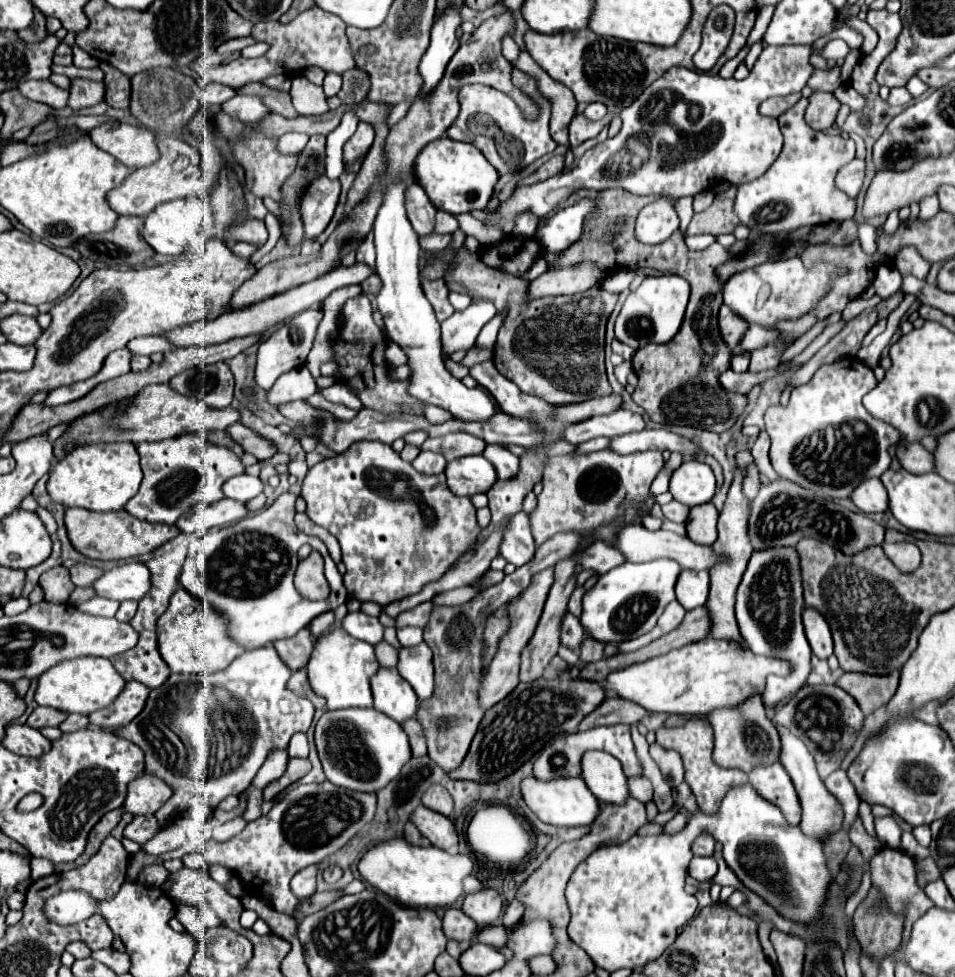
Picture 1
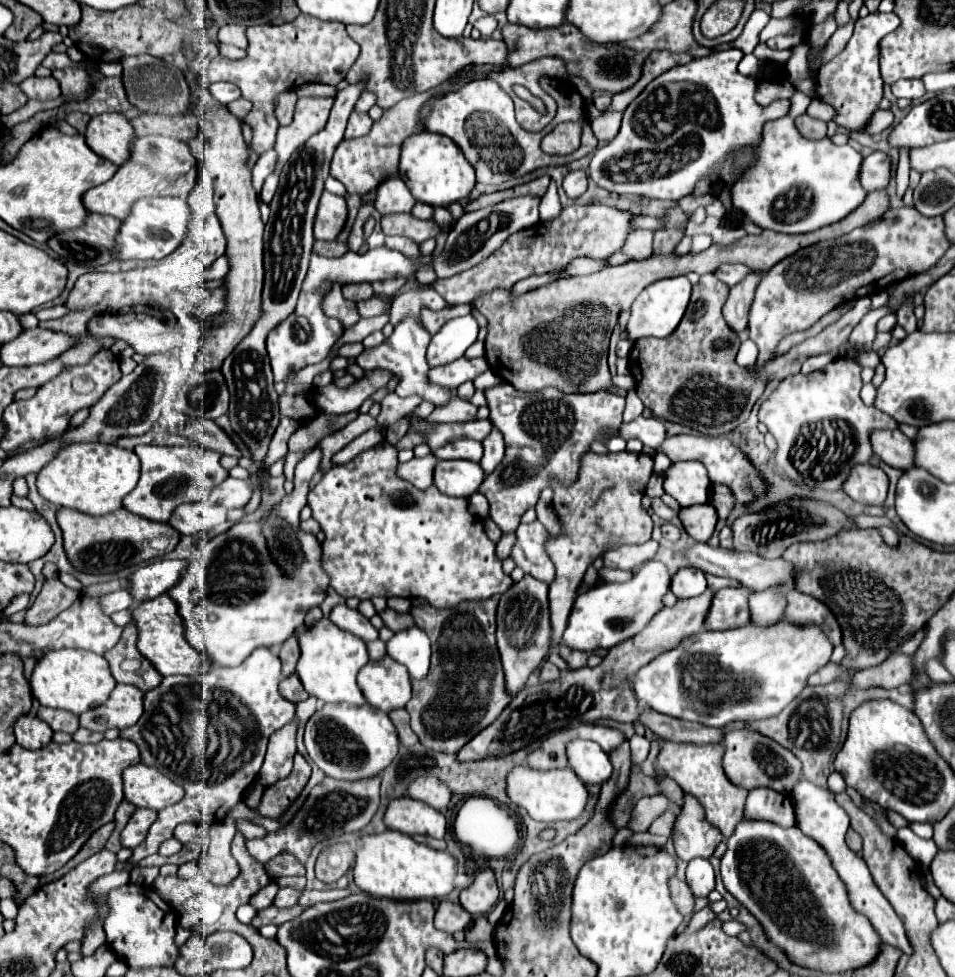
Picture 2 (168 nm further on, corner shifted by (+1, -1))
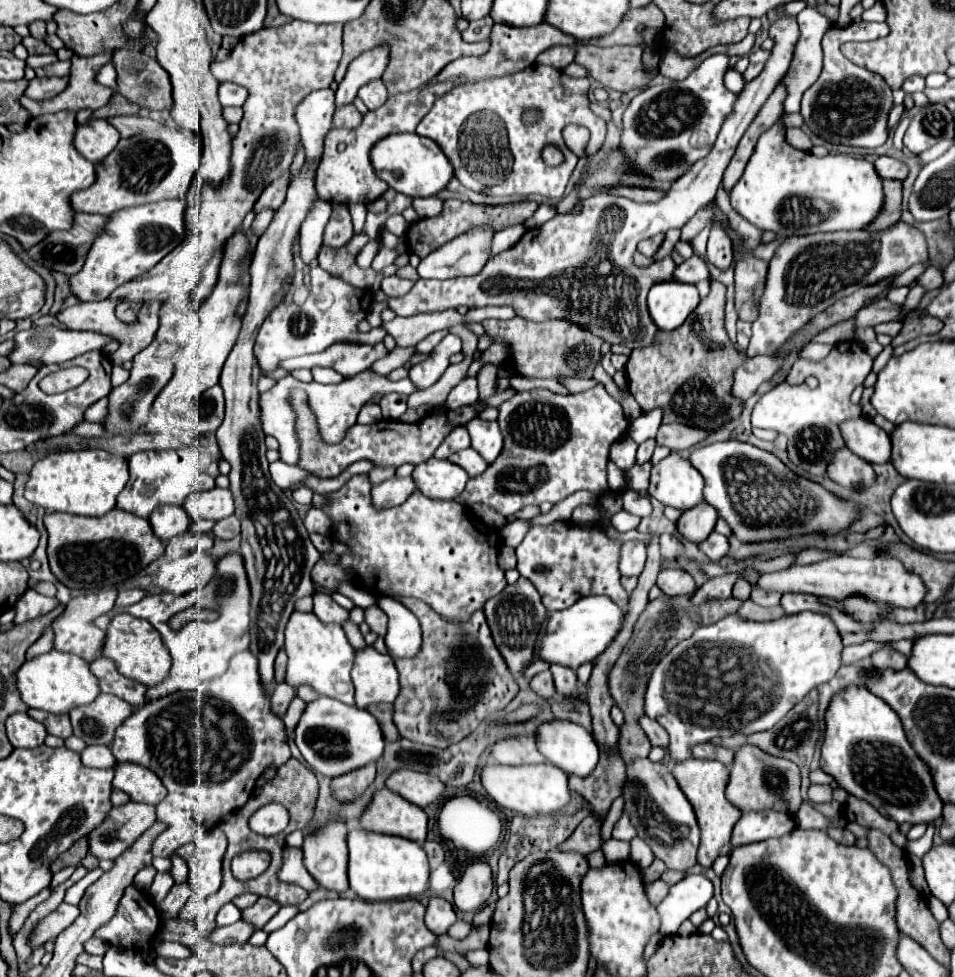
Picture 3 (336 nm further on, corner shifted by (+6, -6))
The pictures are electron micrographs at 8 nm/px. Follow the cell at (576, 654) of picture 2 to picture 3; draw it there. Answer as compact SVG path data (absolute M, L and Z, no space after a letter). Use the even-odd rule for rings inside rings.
M553 665L551 667L551 673L553 673L553 683L555 683L555 689L557 693L563 697L563 699L577 699L579 697L579 691L577 691L577 675L573 669L565 669L565 667L557 667Z

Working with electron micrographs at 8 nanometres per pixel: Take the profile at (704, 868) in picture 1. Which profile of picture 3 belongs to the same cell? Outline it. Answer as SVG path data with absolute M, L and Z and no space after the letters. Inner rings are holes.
M687 875L679 883L669 887L665 899L657 905L661 917L661 935L677 933L679 925L689 919L691 913L705 907L713 897L713 883L705 875Z

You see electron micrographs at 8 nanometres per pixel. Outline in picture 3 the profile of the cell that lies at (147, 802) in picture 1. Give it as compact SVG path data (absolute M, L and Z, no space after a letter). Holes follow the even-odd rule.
M117 763L113 787L125 791L131 801L149 805L157 805L167 795L161 779L151 769L137 763Z

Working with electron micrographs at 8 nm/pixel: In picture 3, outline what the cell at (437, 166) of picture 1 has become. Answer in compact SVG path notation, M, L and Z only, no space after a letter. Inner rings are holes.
M393 133L381 139L381 143L375 143L371 153L371 163L375 173L397 193L409 195L409 197L431 197L437 191L445 189L449 179L453 177L453 167L445 153L439 151L437 143L421 137L417 133Z

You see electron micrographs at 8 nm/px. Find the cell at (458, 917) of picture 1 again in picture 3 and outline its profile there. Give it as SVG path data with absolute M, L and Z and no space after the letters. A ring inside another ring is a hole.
M431 897L425 913L425 925L431 933L443 935L457 921L453 905L441 897Z

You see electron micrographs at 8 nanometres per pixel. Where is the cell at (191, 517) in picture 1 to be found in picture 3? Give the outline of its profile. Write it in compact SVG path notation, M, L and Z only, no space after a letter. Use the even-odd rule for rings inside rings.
M159 505L149 515L149 523L153 527L153 533L161 541L169 541L171 537L185 533L191 525L189 517L185 515L185 509L177 507L177 505Z

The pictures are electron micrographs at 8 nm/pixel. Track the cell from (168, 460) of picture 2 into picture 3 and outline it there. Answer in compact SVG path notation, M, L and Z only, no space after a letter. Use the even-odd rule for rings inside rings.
M181 447L177 451L139 451L133 453L127 461L129 481L117 497L117 507L139 517L147 517L153 507L159 507L161 503L183 505L187 495L215 487L215 479L205 473L205 465L211 459L195 447Z

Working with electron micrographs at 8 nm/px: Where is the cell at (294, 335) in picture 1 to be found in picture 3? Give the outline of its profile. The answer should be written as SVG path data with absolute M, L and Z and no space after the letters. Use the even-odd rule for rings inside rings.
M319 265L311 267L309 277L311 277L311 293L309 293L307 301L303 305L281 301L271 311L271 315L267 315L267 323L263 323L261 329L259 329L259 345L255 345L255 355L259 359L261 369L265 369L265 371L273 371L277 367L277 363L283 361L283 359L305 355L305 353L325 351L329 345L333 345L337 341L357 341L357 343L377 343L377 341L383 341L383 337L379 337L379 331L377 331L377 335L373 335L373 333L361 333L357 329L357 325L367 317L367 311L369 311L369 307L373 303L373 293L371 291L353 287L351 283L343 281L341 277L331 275L329 271L321 269Z

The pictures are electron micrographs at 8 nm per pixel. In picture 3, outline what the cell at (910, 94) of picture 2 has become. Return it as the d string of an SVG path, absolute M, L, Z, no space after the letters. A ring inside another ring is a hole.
M913 75L903 83L905 93L917 93L917 91L923 91L923 89L925 89L925 77L921 77L921 75Z

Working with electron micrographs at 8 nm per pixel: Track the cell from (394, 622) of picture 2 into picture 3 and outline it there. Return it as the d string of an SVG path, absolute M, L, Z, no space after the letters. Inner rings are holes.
M371 605L367 607L367 625L371 627L371 631L383 637L387 633L387 615L377 605Z

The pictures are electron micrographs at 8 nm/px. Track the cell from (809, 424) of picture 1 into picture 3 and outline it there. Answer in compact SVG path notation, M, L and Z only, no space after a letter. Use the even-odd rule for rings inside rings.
M843 341L837 343L829 353L829 387L817 387L809 389L805 383L801 385L789 385L787 381L767 391L755 405L751 415L751 425L761 429L773 429L777 433L783 433L789 437L789 459L791 467L805 477L813 475L825 475L827 463L841 445L841 433L839 423L861 415L861 407L853 405L849 401L853 389L865 381L865 377L871 373L873 359L857 341Z

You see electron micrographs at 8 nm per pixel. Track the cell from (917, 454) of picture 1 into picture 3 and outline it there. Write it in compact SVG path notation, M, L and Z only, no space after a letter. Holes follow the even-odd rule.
M855 417L839 423L845 445L869 463L887 463L891 459L891 439L867 417Z

